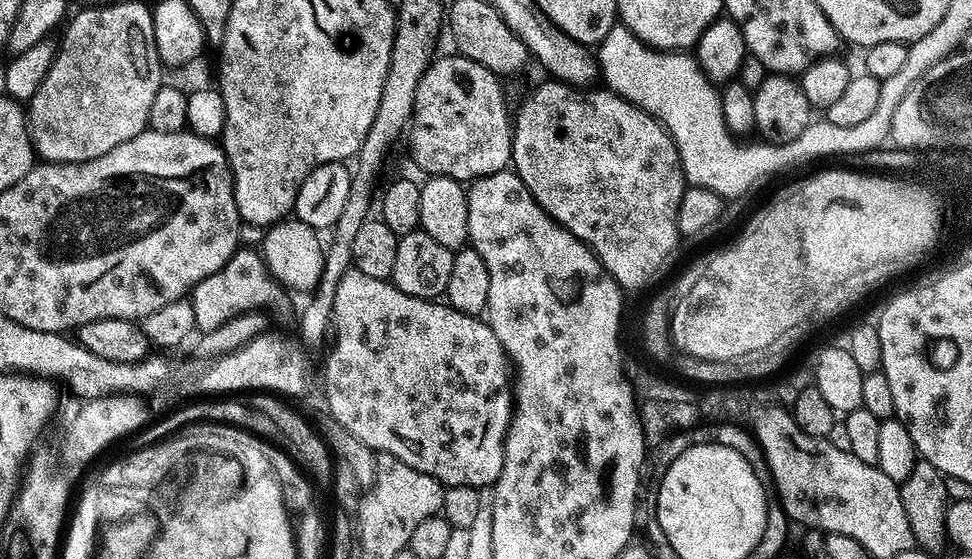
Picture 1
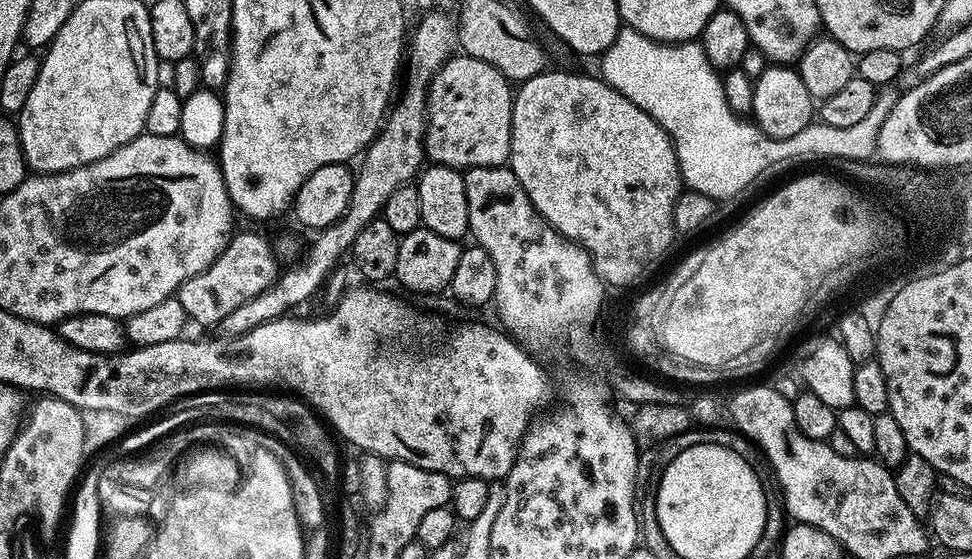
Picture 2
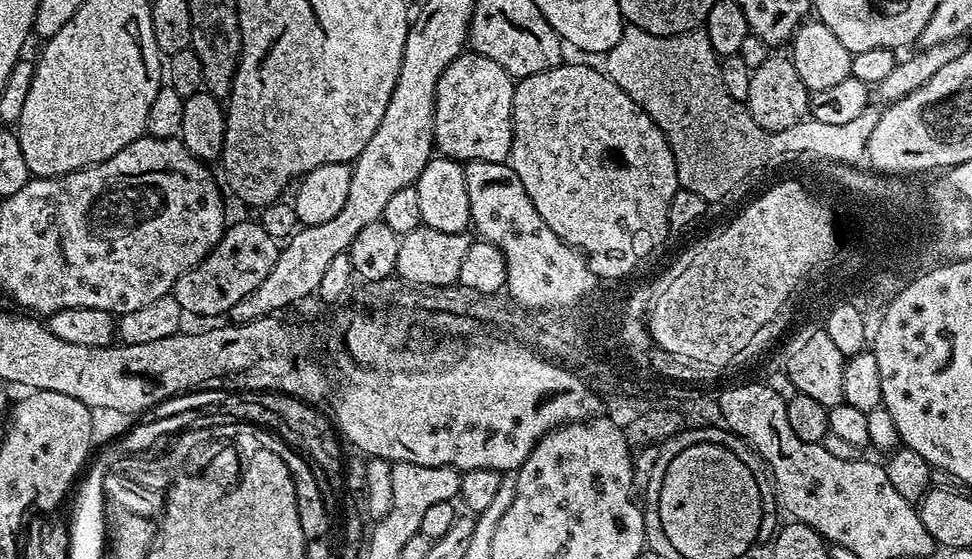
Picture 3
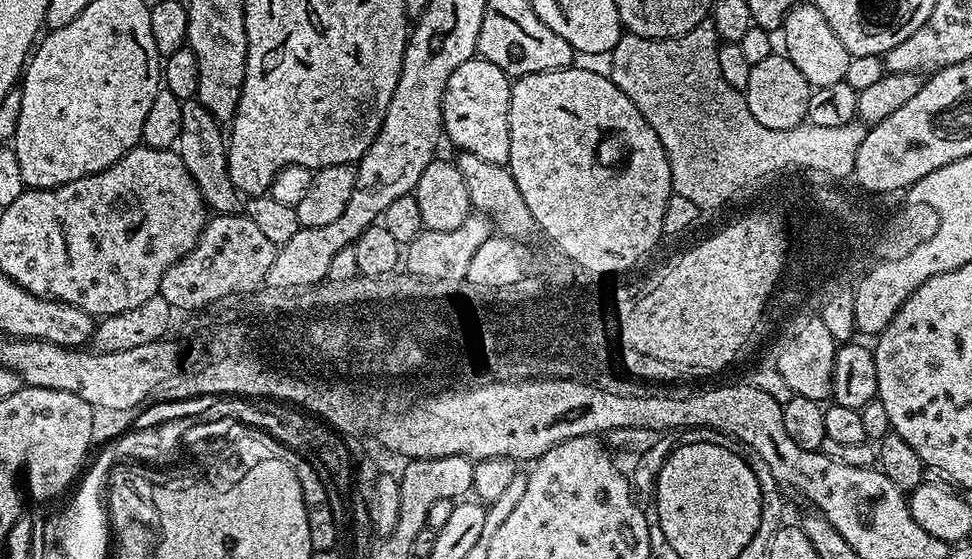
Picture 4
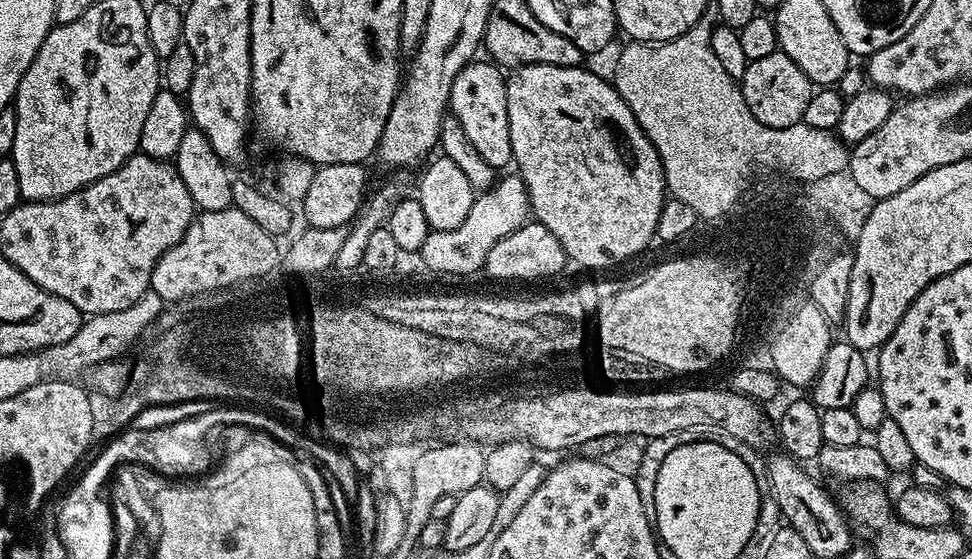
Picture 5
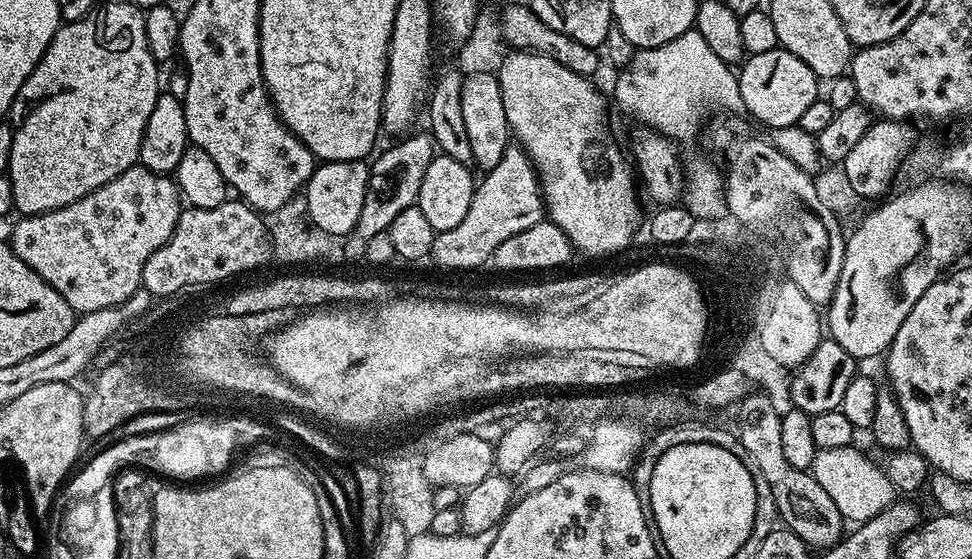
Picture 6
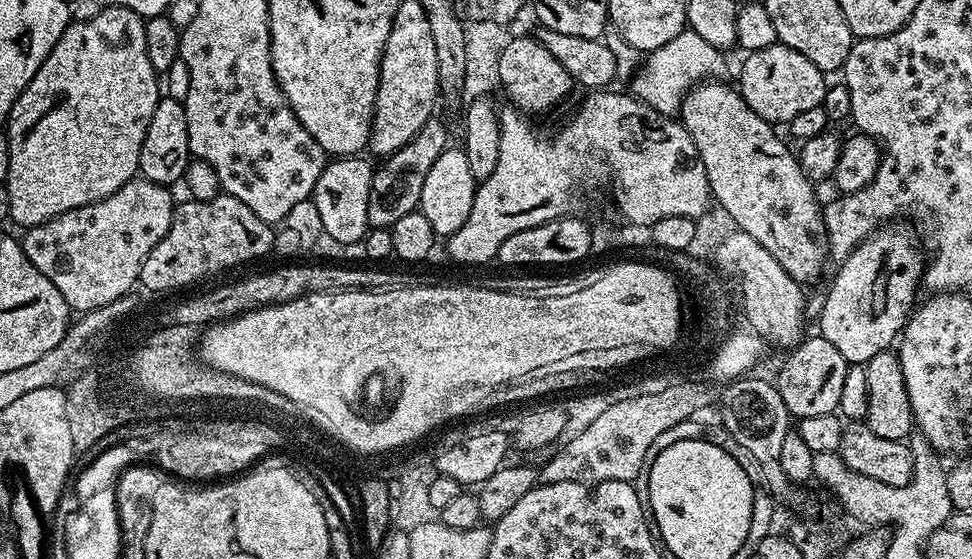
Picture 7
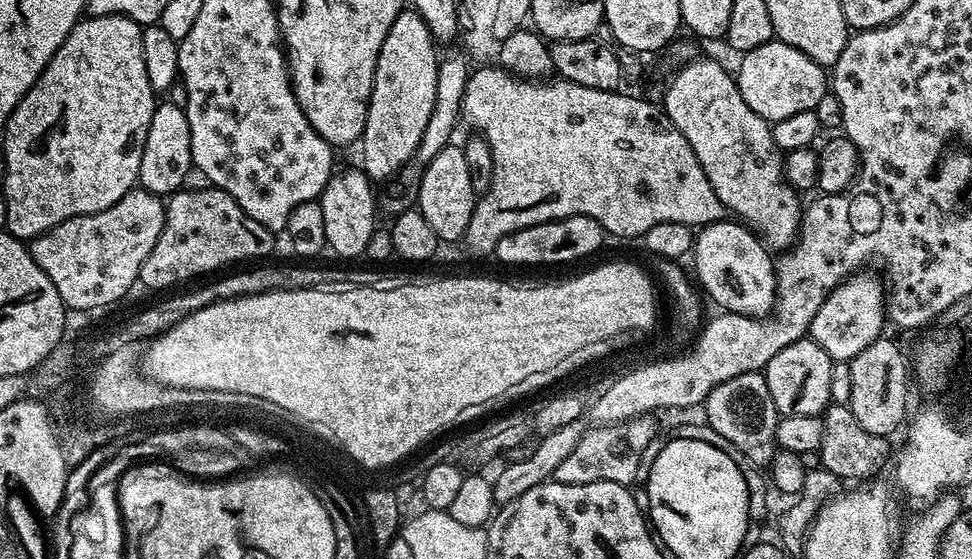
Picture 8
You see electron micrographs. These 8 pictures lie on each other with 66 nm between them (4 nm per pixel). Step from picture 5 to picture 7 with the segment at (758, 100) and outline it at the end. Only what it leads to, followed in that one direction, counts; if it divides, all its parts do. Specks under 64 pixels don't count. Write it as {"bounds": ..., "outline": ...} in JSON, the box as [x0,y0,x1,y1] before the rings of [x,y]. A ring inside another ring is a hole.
{"bounds":[738,42,825,122],"outline":[[[777,42],[766,50],[747,53],[743,58],[745,60],[740,68],[738,91],[750,110],[757,112],[763,120],[787,122],[805,110],[814,110],[823,105],[825,73],[820,72],[818,66],[810,62],[810,58],[802,58],[798,50],[790,50]]]}

